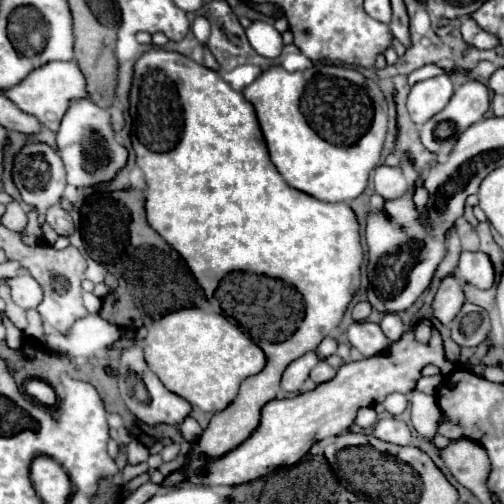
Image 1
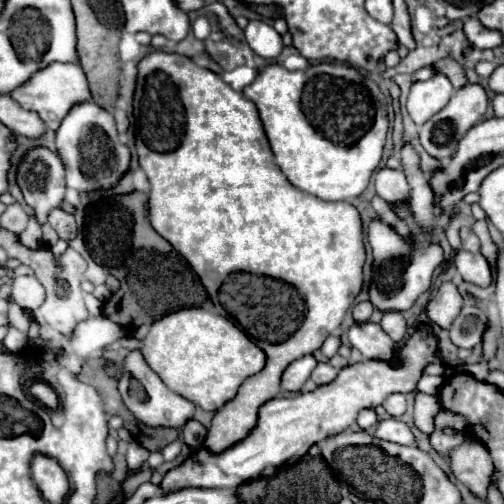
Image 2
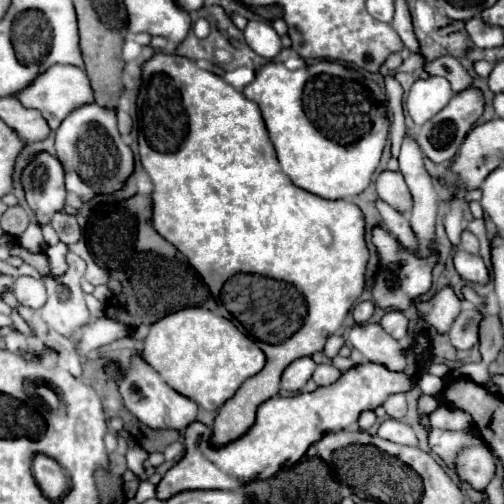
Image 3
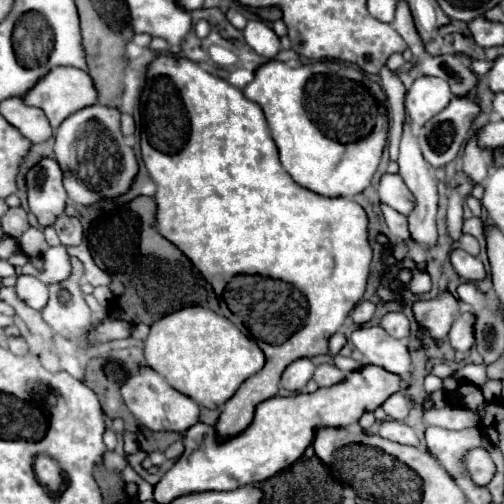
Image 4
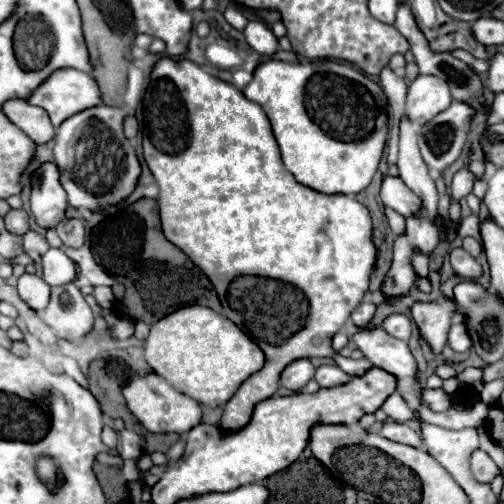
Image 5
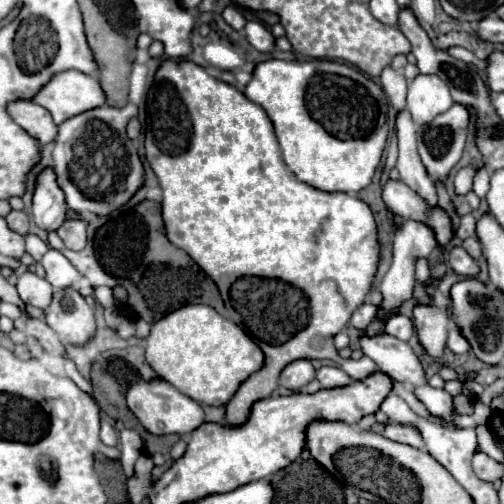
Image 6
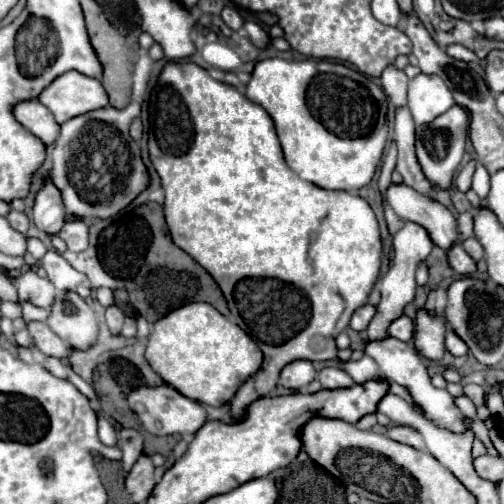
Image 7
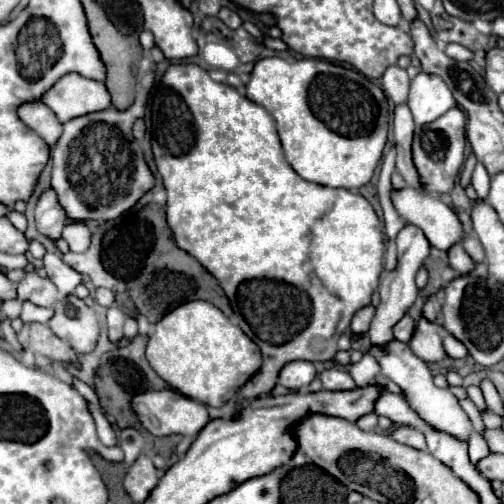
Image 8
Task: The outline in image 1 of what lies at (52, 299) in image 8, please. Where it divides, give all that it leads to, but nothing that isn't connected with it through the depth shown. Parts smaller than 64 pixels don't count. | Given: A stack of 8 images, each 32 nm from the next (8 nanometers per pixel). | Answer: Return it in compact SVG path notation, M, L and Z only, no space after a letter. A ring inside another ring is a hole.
M30 274L10 278L6 280L6 284L12 290L12 300L22 308L36 308L44 296L40 284Z

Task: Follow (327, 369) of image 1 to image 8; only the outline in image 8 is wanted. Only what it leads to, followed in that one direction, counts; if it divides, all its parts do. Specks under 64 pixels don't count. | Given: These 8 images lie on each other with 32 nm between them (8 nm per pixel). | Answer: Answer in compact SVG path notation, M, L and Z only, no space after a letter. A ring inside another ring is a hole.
M340 368L324 370L318 376L322 380L324 390L352 390L352 388L356 388L356 382L352 380L352 376L346 370L340 370Z

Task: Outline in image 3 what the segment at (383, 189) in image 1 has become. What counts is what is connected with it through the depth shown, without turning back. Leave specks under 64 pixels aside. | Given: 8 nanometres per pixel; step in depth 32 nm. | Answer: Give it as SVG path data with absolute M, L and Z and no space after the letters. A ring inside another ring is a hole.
M382 172L376 182L376 190L380 200L390 204L394 210L406 214L412 210L412 194L404 182L404 176L400 172Z

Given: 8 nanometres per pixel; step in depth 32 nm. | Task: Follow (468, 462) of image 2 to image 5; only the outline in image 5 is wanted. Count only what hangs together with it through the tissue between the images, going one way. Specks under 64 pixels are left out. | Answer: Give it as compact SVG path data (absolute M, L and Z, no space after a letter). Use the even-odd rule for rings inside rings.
M476 450L472 454L470 466L472 466L476 480L480 480L480 482L492 482L500 474L500 468L494 464L494 460L484 450Z

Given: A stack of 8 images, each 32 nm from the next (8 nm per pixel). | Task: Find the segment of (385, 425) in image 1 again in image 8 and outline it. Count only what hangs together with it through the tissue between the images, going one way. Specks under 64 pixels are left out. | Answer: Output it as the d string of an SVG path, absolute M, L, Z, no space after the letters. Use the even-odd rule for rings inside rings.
M398 426L390 432L390 436L396 440L396 442L402 442L406 446L412 446L416 450L426 450L426 440L424 440L424 434L418 432L416 428L410 428L410 426Z

